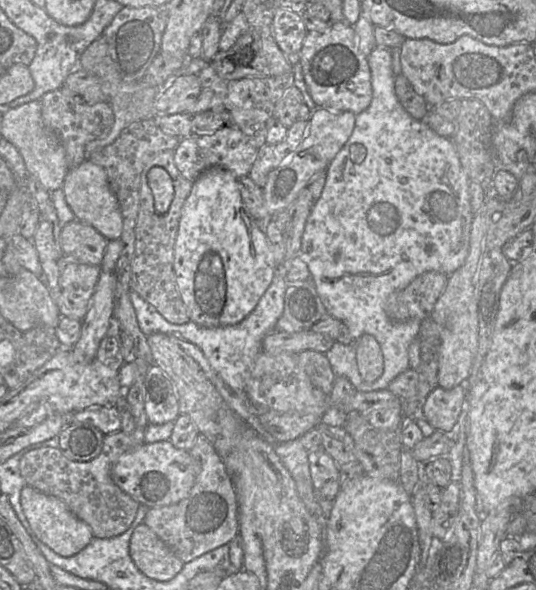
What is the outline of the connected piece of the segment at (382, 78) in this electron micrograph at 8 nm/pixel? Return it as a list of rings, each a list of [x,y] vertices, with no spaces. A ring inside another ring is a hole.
[[[377,45],[368,55],[368,64],[371,72],[372,101],[369,107],[356,115],[354,130],[334,159],[326,169],[326,181],[324,188],[317,200],[312,205],[311,212],[304,228],[300,258],[307,264],[311,273],[311,280],[328,313],[342,321],[348,328],[353,343],[342,344],[335,342],[329,351],[325,353],[332,370],[337,377],[346,377],[350,380],[356,391],[372,392],[388,389],[390,383],[401,373],[409,368],[417,370],[420,366],[421,353],[418,334],[422,320],[414,319],[405,322],[391,320],[385,312],[385,303],[390,295],[404,289],[419,275],[437,271],[451,275],[464,263],[469,253],[469,240],[474,214],[472,212],[469,182],[470,179],[463,168],[456,147],[451,138],[438,135],[422,120],[413,118],[400,103],[395,93],[395,75],[392,68],[393,52],[386,46]],[[364,334],[372,335],[380,345],[384,358],[384,371],[373,383],[366,383],[360,376],[356,360],[356,344]]]

